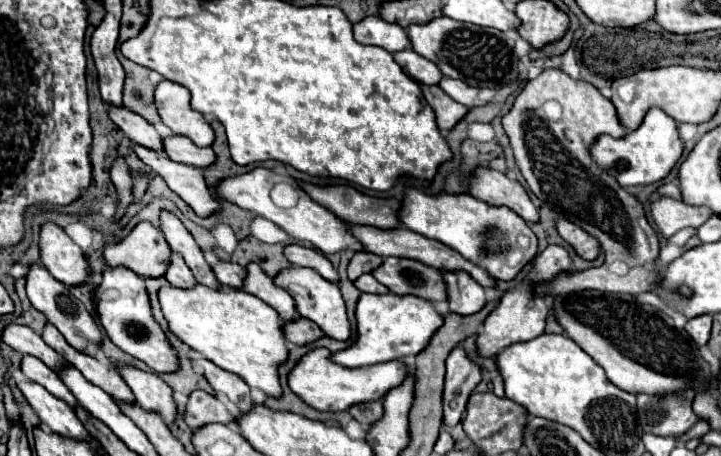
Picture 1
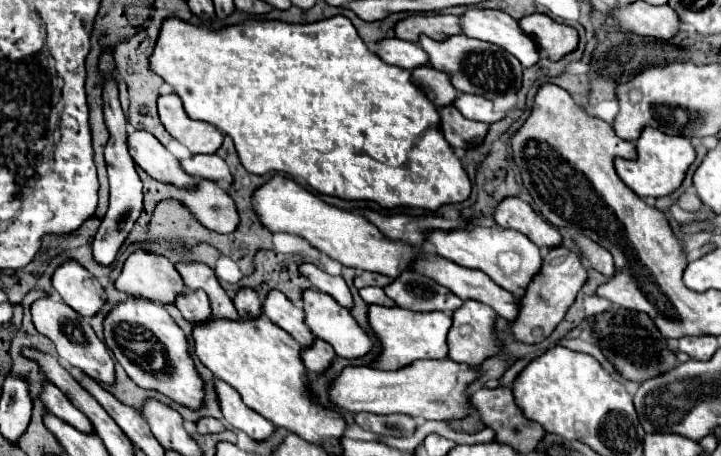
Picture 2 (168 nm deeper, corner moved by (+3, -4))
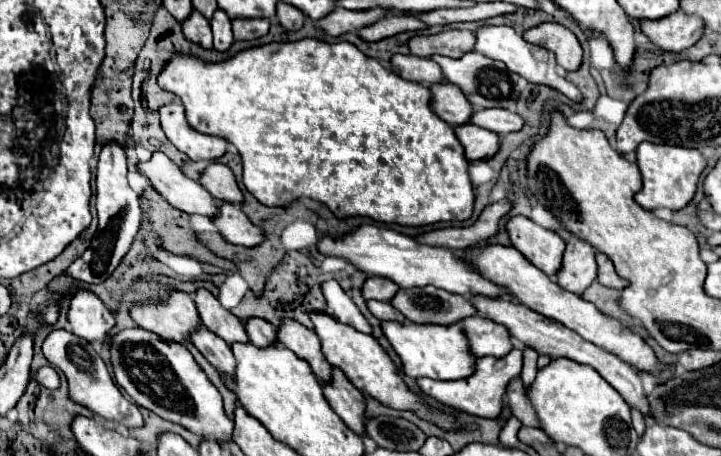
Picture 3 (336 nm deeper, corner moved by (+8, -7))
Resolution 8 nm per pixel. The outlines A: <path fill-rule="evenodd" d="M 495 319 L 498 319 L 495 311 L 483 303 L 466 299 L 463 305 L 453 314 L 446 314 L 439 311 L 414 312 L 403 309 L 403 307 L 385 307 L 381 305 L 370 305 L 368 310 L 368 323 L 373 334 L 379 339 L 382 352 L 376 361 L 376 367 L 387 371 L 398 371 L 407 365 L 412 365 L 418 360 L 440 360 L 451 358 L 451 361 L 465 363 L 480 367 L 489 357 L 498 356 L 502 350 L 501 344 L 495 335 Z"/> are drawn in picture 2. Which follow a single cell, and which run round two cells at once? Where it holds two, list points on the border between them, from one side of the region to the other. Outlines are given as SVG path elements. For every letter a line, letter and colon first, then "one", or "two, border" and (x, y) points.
A: two, border (452, 314), (451, 326), (446, 337), (448, 357)

